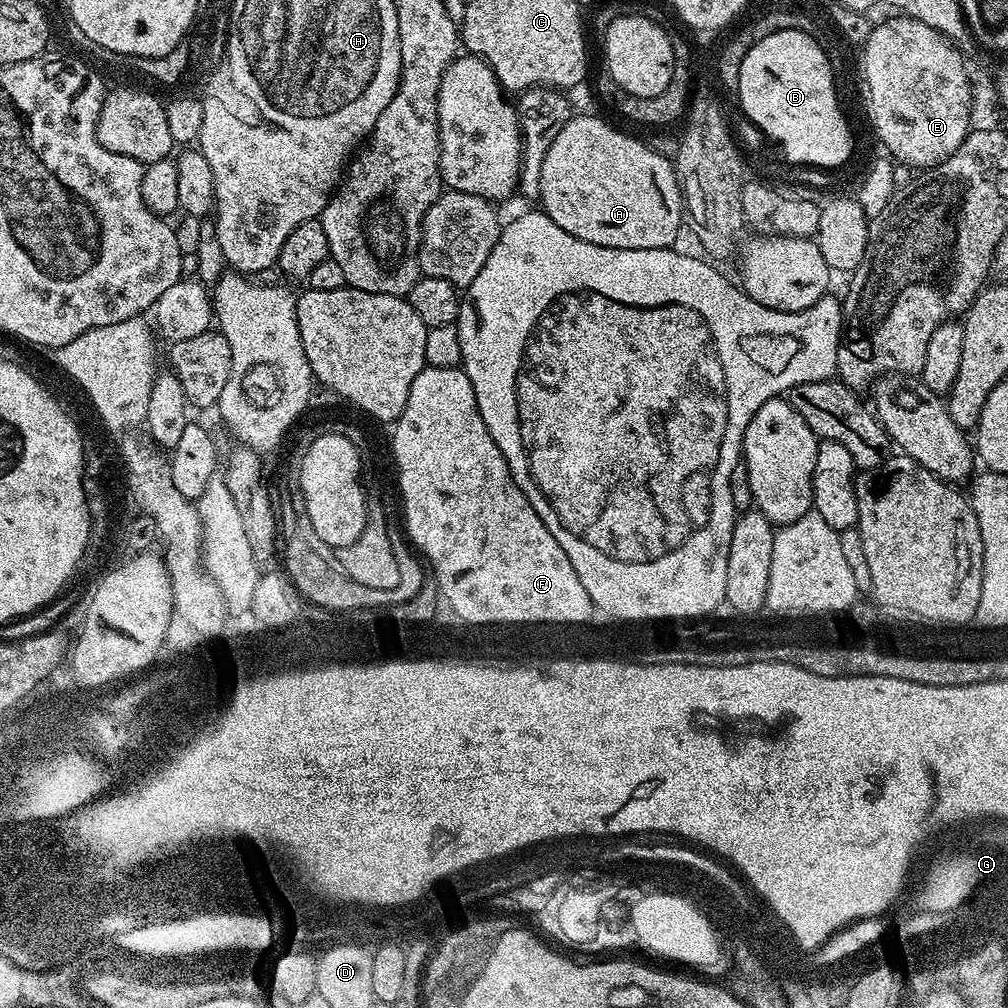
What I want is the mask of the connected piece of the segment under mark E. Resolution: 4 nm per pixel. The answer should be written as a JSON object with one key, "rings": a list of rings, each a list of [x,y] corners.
{"rings":[[[882,20],[876,36],[863,41],[864,76],[862,88],[866,92],[862,108],[868,111],[868,120],[876,136],[888,147],[887,155],[893,161],[901,160],[915,170],[927,170],[941,164],[962,146],[968,137],[971,122],[971,86],[966,78],[965,57],[953,41],[936,36],[932,28],[924,28],[917,20]]]}

